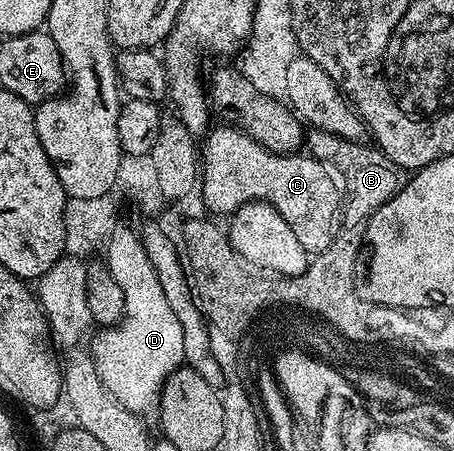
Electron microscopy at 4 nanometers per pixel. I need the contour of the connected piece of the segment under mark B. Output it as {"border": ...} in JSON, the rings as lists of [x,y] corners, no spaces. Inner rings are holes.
{"border":[[[311,128],[305,134],[307,154],[326,165],[342,169],[348,181],[348,211],[356,211],[356,221],[374,209],[386,197],[393,197],[396,192],[396,174],[400,169],[383,152],[366,143],[342,138],[324,130]]]}

